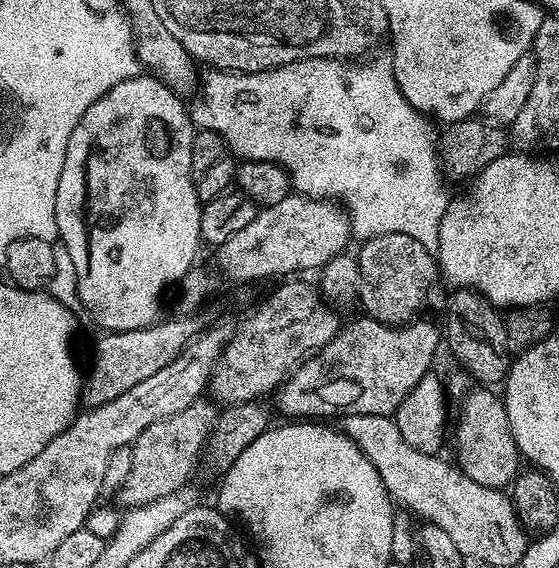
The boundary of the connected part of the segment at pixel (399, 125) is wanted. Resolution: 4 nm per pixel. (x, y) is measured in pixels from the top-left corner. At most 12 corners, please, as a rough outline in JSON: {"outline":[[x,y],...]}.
{"outline":[[393,62],[210,68],[193,124],[429,253],[434,122]]}

